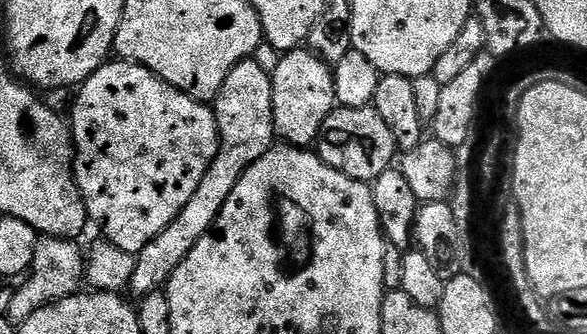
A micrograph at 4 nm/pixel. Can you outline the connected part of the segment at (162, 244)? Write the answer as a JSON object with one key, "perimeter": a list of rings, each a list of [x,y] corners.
{"perimeter":[[[254,57],[240,61],[236,69],[228,73],[228,81],[224,81],[220,93],[213,99],[212,106],[218,126],[218,152],[214,163],[208,173],[204,173],[196,193],[192,193],[192,201],[188,201],[181,213],[155,239],[148,241],[144,249],[136,253],[129,294],[141,297],[165,288],[172,273],[180,269],[184,257],[188,257],[188,253],[196,249],[200,237],[210,232],[212,225],[220,217],[220,209],[224,209],[224,201],[232,197],[232,189],[236,189],[240,177],[244,177],[246,170],[275,146],[271,72],[267,68],[265,71],[258,61]]]}

